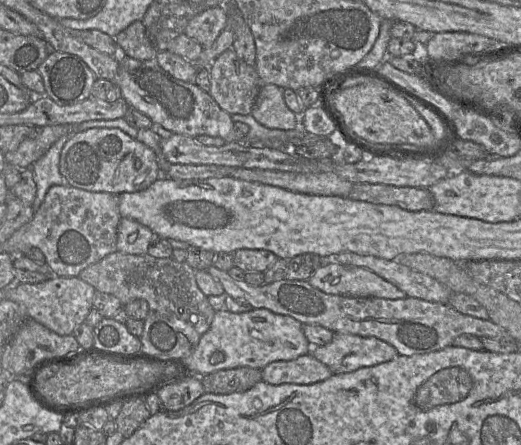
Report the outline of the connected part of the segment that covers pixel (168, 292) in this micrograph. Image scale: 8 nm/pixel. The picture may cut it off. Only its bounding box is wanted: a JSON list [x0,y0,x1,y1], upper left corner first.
[79,251,216,359]

